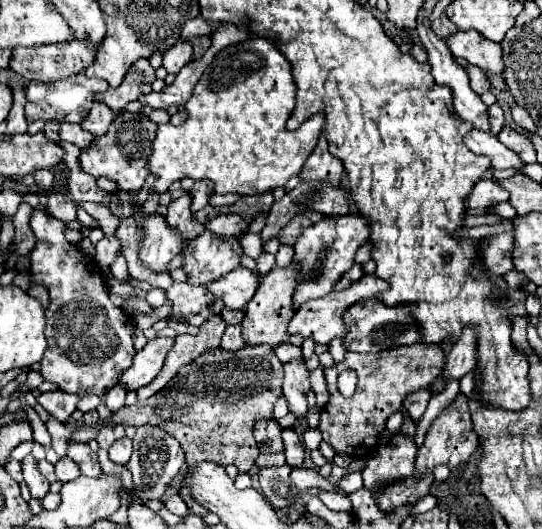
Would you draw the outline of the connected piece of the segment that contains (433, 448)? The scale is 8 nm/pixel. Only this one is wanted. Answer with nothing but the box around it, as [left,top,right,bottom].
[415,393,479,475]

